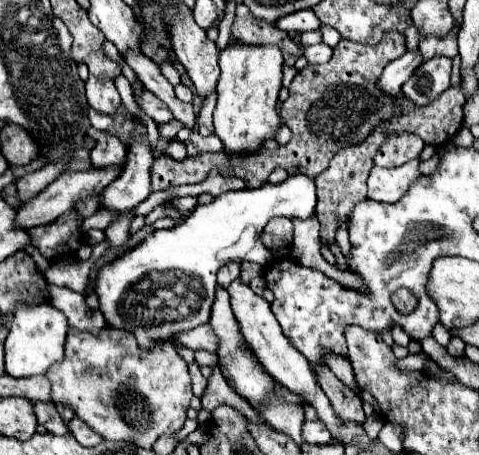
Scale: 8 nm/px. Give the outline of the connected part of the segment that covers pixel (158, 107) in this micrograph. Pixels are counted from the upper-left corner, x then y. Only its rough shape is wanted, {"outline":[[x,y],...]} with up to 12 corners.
{"outline":[[150,91],[140,95],[140,107],[158,123],[174,119],[168,105]]}

